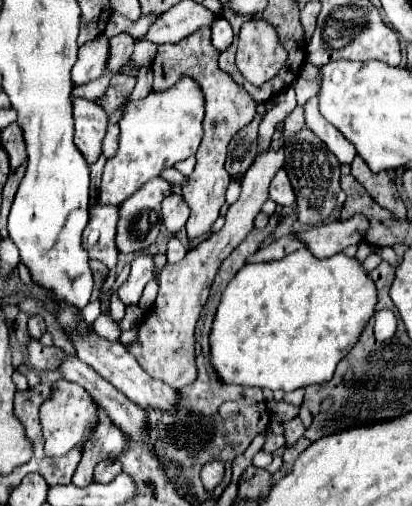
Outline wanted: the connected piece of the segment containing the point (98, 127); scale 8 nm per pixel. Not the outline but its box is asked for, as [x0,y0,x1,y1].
[73,97,107,165]

